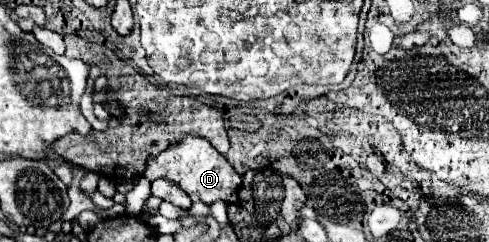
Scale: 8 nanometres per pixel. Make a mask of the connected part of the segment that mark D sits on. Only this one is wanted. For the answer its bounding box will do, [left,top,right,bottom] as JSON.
[142,134,242,204]

